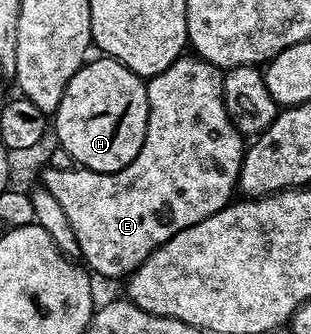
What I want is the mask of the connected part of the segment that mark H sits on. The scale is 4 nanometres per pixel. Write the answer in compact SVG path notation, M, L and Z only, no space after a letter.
M97 55L86 60L81 70L67 83L67 91L55 114L57 120L56 144L65 148L80 168L96 173L117 173L137 158L143 147L147 131L149 104L147 103L146 82L136 77L126 65L113 57Z

